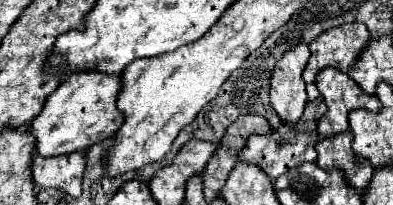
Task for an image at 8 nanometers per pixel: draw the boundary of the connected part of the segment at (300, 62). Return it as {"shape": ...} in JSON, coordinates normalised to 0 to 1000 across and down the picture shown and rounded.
{"shape":[[[761,210],[720,259],[720,278],[695,327],[695,346],[705,346],[705,561],[725,600],[756,600],[771,561],[781,454],[766,356],[786,298],[786,268],[786,229]]]}

